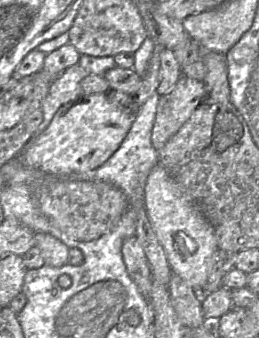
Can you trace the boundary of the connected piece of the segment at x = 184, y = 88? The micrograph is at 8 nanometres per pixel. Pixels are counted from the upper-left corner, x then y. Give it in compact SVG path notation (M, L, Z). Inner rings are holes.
M181 75L168 94L159 96L151 135L152 144L157 151L178 132L205 97L204 82L184 75Z

